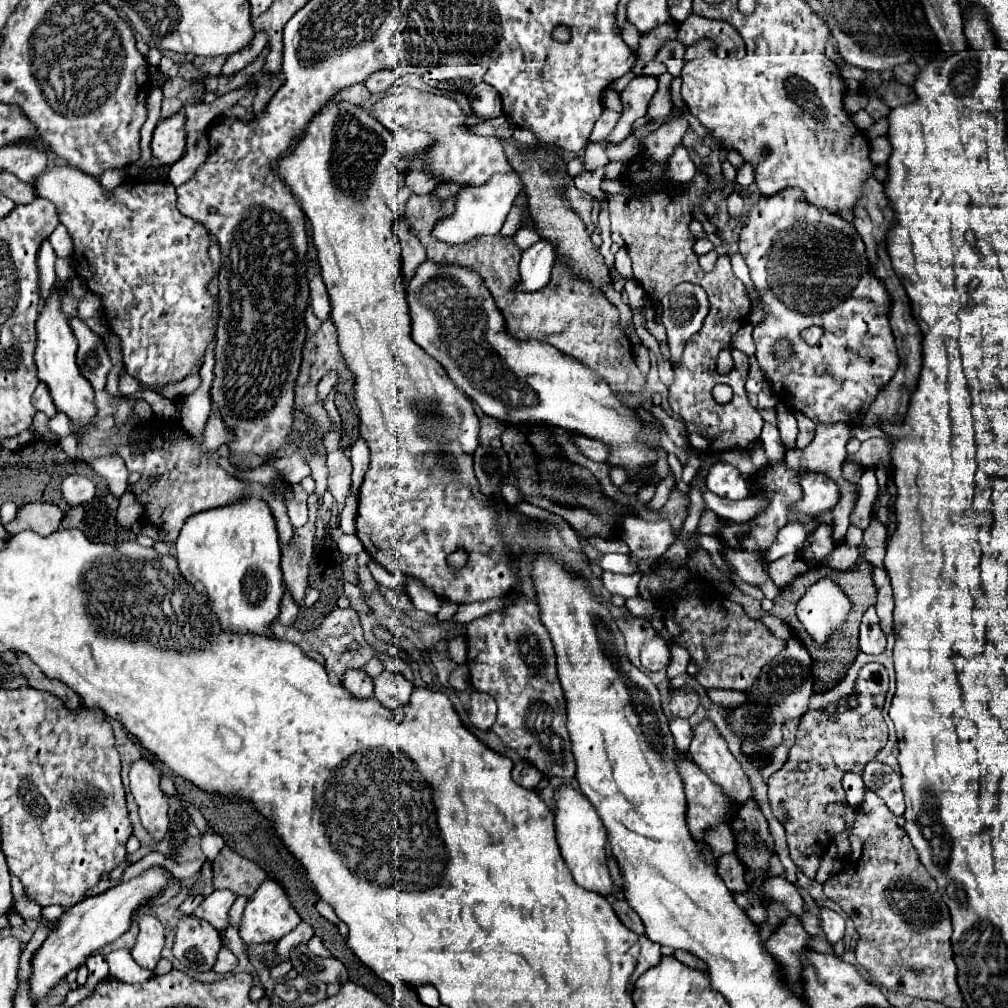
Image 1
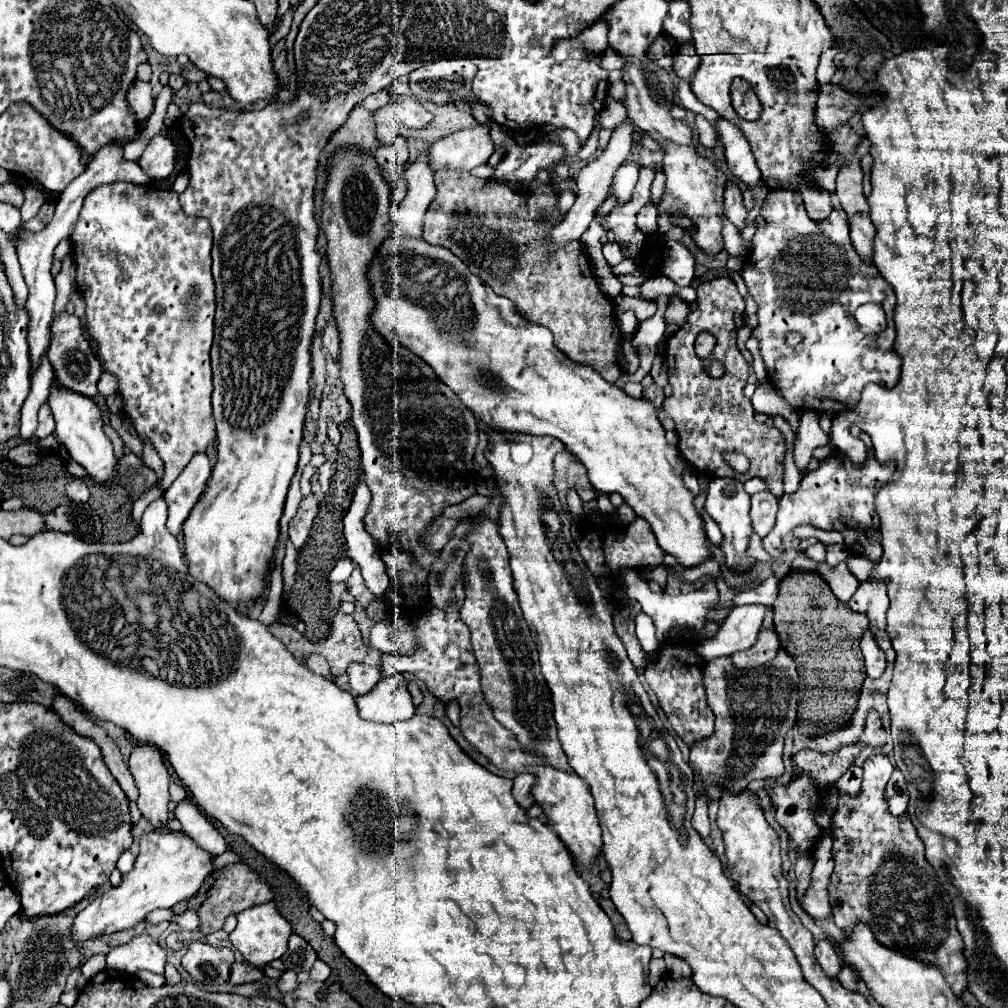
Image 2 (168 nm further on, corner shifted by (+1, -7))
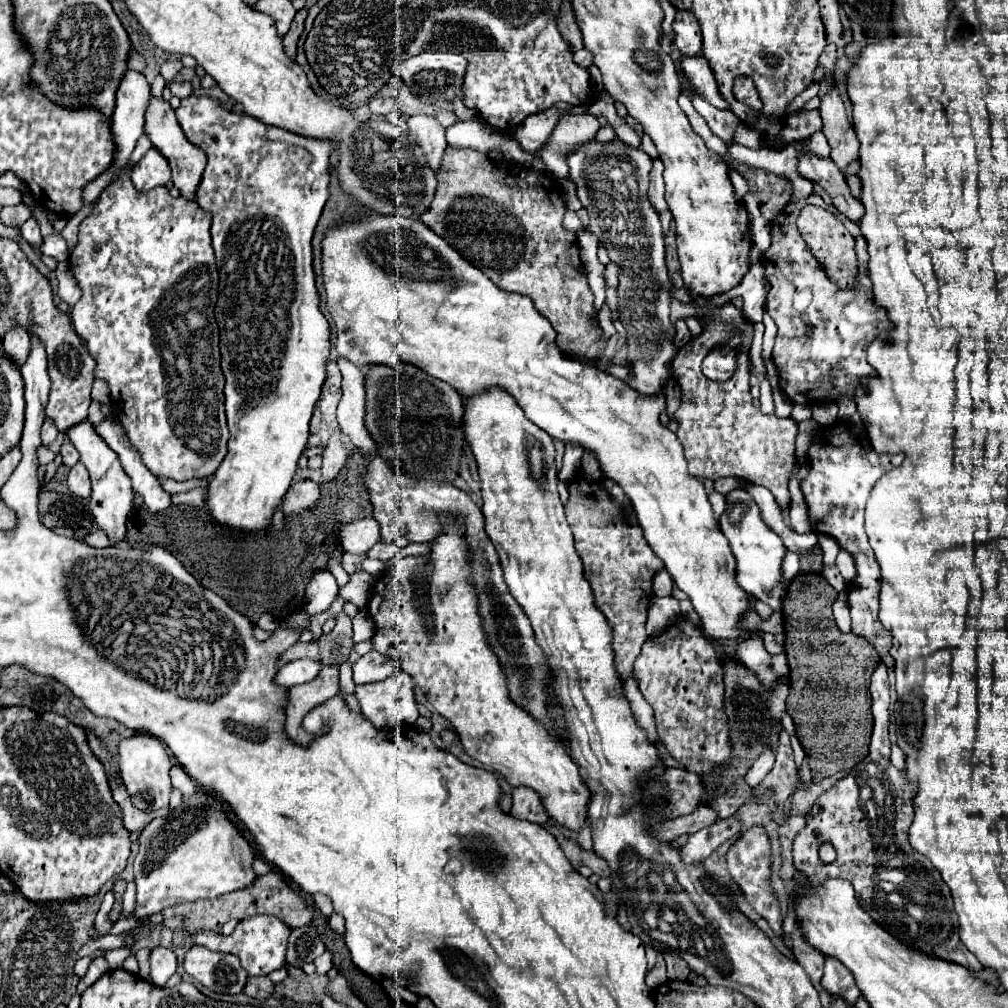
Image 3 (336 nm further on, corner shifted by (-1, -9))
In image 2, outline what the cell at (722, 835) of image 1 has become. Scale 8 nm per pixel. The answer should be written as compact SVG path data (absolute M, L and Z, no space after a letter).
M696 798L696 812L692 816L692 826L702 838L710 836L710 820L708 820L708 804L706 804L706 800Z

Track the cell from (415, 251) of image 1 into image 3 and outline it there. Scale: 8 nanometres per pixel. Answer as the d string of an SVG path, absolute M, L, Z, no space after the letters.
M412 116L408 118L408 128L410 134L416 138L416 144L424 152L428 166L438 172L442 154L448 146L444 138L444 128L432 116Z

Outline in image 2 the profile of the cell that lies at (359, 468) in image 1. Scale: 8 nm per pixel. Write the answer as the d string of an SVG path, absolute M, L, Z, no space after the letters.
M360 480L354 492L352 506L344 516L344 536L346 536L348 556L362 568L362 576L366 580L368 590L376 596L382 596L390 582L388 582L386 564L380 558L380 544L376 542L376 538L368 536L364 528L364 516L368 512L370 500L372 500L372 494L366 482Z

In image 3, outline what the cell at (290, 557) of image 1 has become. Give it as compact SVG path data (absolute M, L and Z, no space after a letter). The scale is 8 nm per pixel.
M312 480L292 482L280 508L288 518L292 518L294 514L304 514L306 510L314 508L318 502L318 496L320 496L320 490L318 490L316 482L312 482Z

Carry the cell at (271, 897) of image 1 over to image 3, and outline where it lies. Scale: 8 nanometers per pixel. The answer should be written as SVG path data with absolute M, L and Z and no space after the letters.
M258 914L254 918L242 920L238 922L236 930L230 936L222 936L222 934L214 934L214 932L200 932L194 934L192 940L198 946L206 946L210 950L218 950L218 952L230 952L236 954L242 962L242 968L250 974L250 976L266 976L272 970L282 968L284 956L286 956L286 946L288 946L288 936L290 936L290 928L274 916L266 916L266 914Z

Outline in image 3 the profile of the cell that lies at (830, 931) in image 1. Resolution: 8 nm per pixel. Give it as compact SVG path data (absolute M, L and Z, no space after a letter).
M826 956L826 962L824 962L822 986L830 994L842 996L850 1006L854 1006L856 998L860 996L860 990L856 988L856 982L854 982L854 976L850 974L850 970L846 970L842 962L838 962L836 958L830 958L830 956Z

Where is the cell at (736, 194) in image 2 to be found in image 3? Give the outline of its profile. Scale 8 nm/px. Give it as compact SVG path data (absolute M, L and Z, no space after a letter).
M730 170L730 180L732 180L732 186L734 186L734 194L738 200L744 198L744 194L748 192L748 182L736 172L736 170Z

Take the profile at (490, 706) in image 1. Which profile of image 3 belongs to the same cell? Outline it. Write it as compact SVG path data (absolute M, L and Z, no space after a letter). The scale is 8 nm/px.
M454 524L444 526L444 534L434 540L434 548L428 556L414 556L404 562L404 566L392 566L382 574L372 590L372 600L368 604L370 616L376 624L374 650L394 658L398 668L404 670L424 694L430 696L430 704L436 712L450 720L454 730L460 736L460 742L468 756L482 762L486 768L500 772L512 786L530 786L534 788L548 816L560 826L580 832L586 826L586 810L590 802L590 792L580 776L578 766L566 754L566 744L560 738L554 738L542 724L538 724L528 712L518 708L506 692L506 678L498 666L498 660L488 648L486 636L482 632L482 620L476 612L478 598L470 582L466 582L468 558L466 542L462 530Z

